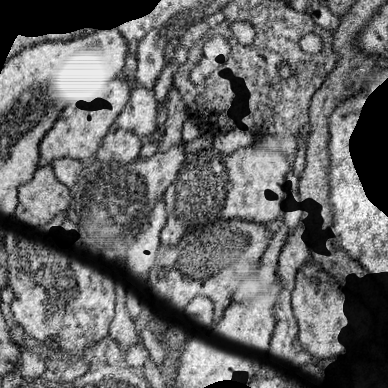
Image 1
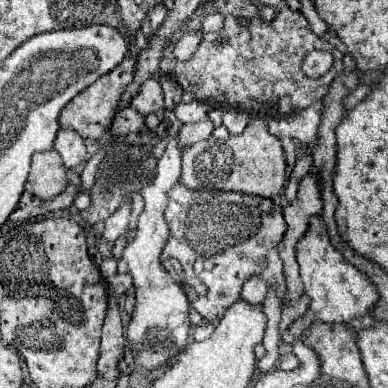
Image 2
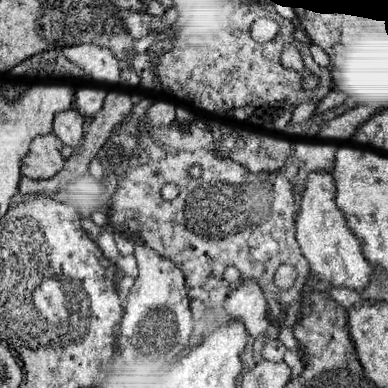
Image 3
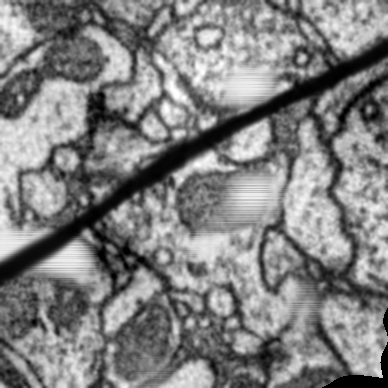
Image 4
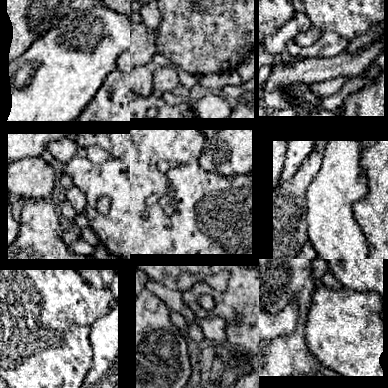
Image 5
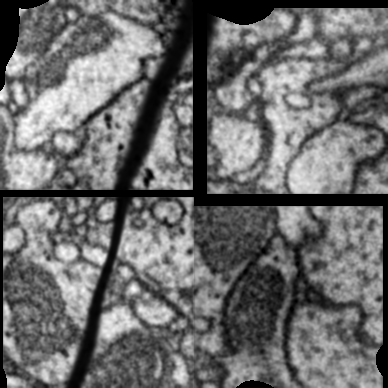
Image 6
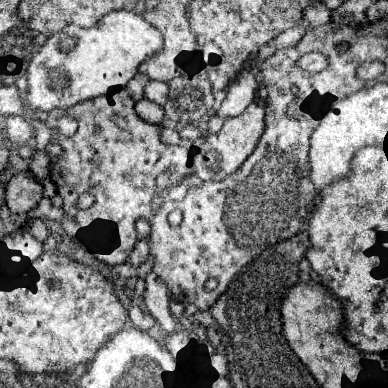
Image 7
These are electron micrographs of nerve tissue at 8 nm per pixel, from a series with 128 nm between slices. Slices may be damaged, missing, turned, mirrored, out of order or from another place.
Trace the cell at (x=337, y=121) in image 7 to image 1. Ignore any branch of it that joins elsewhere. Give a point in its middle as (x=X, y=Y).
(x=330, y=323)

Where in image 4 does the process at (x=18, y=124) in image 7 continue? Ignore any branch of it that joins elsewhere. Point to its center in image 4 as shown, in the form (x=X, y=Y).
(x=67, y=161)

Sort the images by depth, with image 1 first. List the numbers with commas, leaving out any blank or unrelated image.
1, 2, 3, 4, 5, 6, 7

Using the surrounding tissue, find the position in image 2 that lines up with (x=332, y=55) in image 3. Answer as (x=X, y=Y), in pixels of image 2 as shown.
(x=336, y=33)

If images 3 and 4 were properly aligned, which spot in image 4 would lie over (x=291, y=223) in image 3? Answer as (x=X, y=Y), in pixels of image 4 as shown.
(x=276, y=218)

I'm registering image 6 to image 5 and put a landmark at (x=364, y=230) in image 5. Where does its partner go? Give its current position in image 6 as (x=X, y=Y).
(x=335, y=228)

